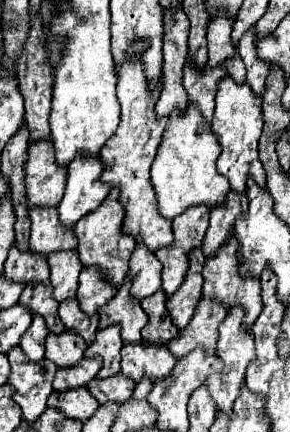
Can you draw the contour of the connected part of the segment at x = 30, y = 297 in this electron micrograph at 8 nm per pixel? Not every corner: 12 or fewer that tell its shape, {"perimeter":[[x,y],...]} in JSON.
{"perimeter":[[25,286],[19,302],[41,314],[53,334],[65,330],[53,286]]}

